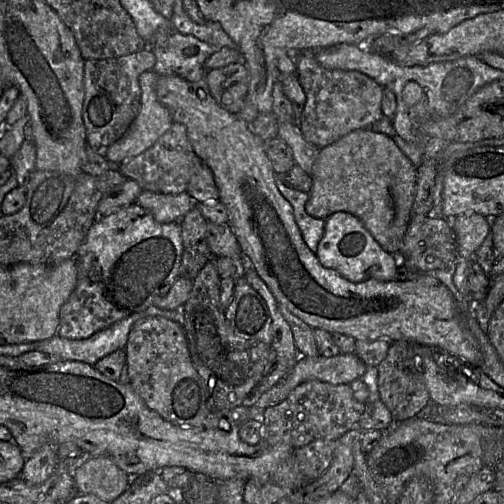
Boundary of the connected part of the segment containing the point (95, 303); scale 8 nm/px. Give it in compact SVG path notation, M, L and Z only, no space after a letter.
M136 203L109 216L99 215L74 257L77 283L60 309L57 335L70 340L86 339L123 318L145 311L158 297L166 295L180 276L182 252L178 221L158 223Z

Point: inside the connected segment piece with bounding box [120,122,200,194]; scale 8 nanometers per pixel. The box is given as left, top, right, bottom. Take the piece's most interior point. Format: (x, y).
(166, 167)

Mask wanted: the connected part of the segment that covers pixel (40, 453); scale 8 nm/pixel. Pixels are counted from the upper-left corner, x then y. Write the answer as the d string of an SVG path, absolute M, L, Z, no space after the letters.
M46 443L25 459L22 479L30 485L45 482L54 472L58 462L57 447Z

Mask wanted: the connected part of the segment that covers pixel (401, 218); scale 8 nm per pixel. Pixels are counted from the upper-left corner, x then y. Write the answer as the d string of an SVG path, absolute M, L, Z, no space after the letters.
M356 129L319 149L311 172L312 188L305 204L312 217L326 219L336 212L356 216L388 252L400 254L413 217L417 168L394 139L370 129Z

